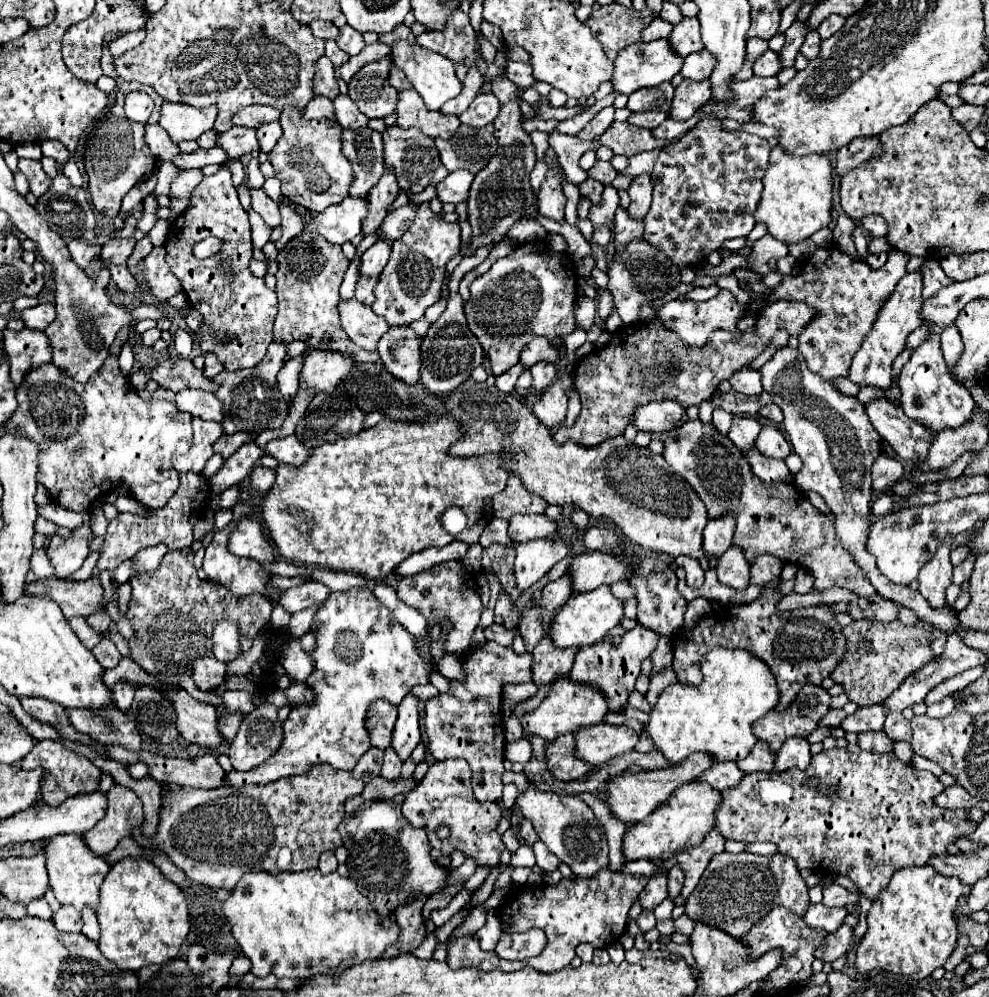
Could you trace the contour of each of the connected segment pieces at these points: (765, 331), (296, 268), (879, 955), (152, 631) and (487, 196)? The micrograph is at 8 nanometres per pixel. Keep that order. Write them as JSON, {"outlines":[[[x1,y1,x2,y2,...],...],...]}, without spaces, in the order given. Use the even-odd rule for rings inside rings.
{"outlines":[[[777,301,771,303,763,315,759,315,757,323,755,323,755,333,741,333,741,339,735,339,733,333,729,331,713,331,711,337,707,339,707,343,703,347,693,347,687,345,683,341,679,341,679,337,675,337,675,333,671,333,669,329,663,329,663,323,659,323,657,319,653,323,635,323,635,325,625,325,621,327,617,333,613,333,613,337,607,341,607,345,603,349,595,349,593,353,589,353,587,357,581,357,575,365,573,371,573,381,575,381,575,389,581,395,581,413,575,419,575,423,571,427,561,425,557,429,557,433,553,435,553,439,557,443,565,443,565,441,577,441,585,447,591,445,599,445,605,439,611,439,615,435,623,435,625,427,629,425,629,417,631,413,649,401,663,401,663,399,673,399,679,401,685,409,691,405,701,405,701,401,707,401,719,387,721,381,729,379,731,373,743,369,751,359,755,359,771,341,771,337,775,335,777,329,787,329,789,335,799,335,803,325,807,325,807,321,811,321,811,317,815,317,815,309,811,309,809,305,797,303,797,301],[623,359,627,359,627,377,623,375]],[[301,233,295,237,285,251,279,251,279,271,277,271,277,297,279,297,279,313,275,319,273,335,275,339,283,341,285,345,291,341,305,341,309,347,319,351,333,351,353,357,355,363,359,361,381,361,379,353,367,353,365,349,355,347,349,341,347,333,339,323,339,285,343,275,349,267,349,259,341,253,341,245,331,245,323,237,311,237,309,233]],[[905,867,895,871,889,885,875,899,867,913,867,931,855,949,855,967,859,973,871,969,921,981,937,967,943,967,957,945,955,907,963,905,971,887,955,877,939,875,933,867]],[[179,549,179,551,167,553,163,557,159,571,135,577,131,581,131,587,133,587,133,597,129,603,127,619,137,633,137,637,133,641,129,641,131,655,133,655,131,659,135,659,135,663,139,663,147,673,157,673,161,677,165,677,169,673,183,675,187,671,187,667,193,667,195,669,193,679,201,691,213,691,215,687,219,687,225,681,227,665,217,661,211,653,213,625,221,619,239,621,241,635,247,635,253,639,263,629,263,625,269,623,271,611,273,611,273,603,267,601,267,597,259,597,257,593,253,593,251,597,243,597,243,599,231,597,231,593,227,593,227,589,223,589,223,585,215,585,213,581,199,579,197,569,193,567,193,551,191,549]],[[513,97,507,103,501,105,499,117,495,119,493,135,497,139,497,153,491,157,487,167,475,175,475,181,469,191,467,199,467,215,469,223,473,227,473,239,471,247,477,251,481,245,487,243,499,243,505,239,505,233,511,229,511,225,533,205,537,205,537,199,533,195,531,183,529,183,529,173,537,161,535,149,531,143,529,133,521,127,521,97]]]}

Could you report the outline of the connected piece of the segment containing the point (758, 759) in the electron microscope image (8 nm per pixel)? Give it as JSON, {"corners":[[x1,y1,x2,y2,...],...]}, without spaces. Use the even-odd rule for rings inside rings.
{"corners":[[757,741,755,747,751,749,751,753,743,761,737,761,737,765,739,765,739,769,743,769,743,773,771,771,773,763,775,763,775,755,771,753,771,749,767,747,765,741]]}

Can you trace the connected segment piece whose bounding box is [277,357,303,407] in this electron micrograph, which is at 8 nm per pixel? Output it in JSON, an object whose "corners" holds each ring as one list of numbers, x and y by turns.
{"corners":[[295,357,295,359,289,359,289,361,281,367,281,371,277,373,279,391,287,397,287,405,289,405,289,407,293,405,293,399,295,399,297,389,299,389,299,383,295,383,295,375,299,375,301,365,303,365,301,357]]}

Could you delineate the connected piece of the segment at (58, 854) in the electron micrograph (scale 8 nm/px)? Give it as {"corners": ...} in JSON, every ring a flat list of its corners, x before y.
{"corners":[[65,833,45,839,45,857,47,857,47,873,49,873,49,885,61,905,73,905,75,909,83,909,89,905,93,911,99,905,99,885,103,883,103,877,109,873,109,865,103,857,97,857,89,851,89,847,83,843,81,835]]}

